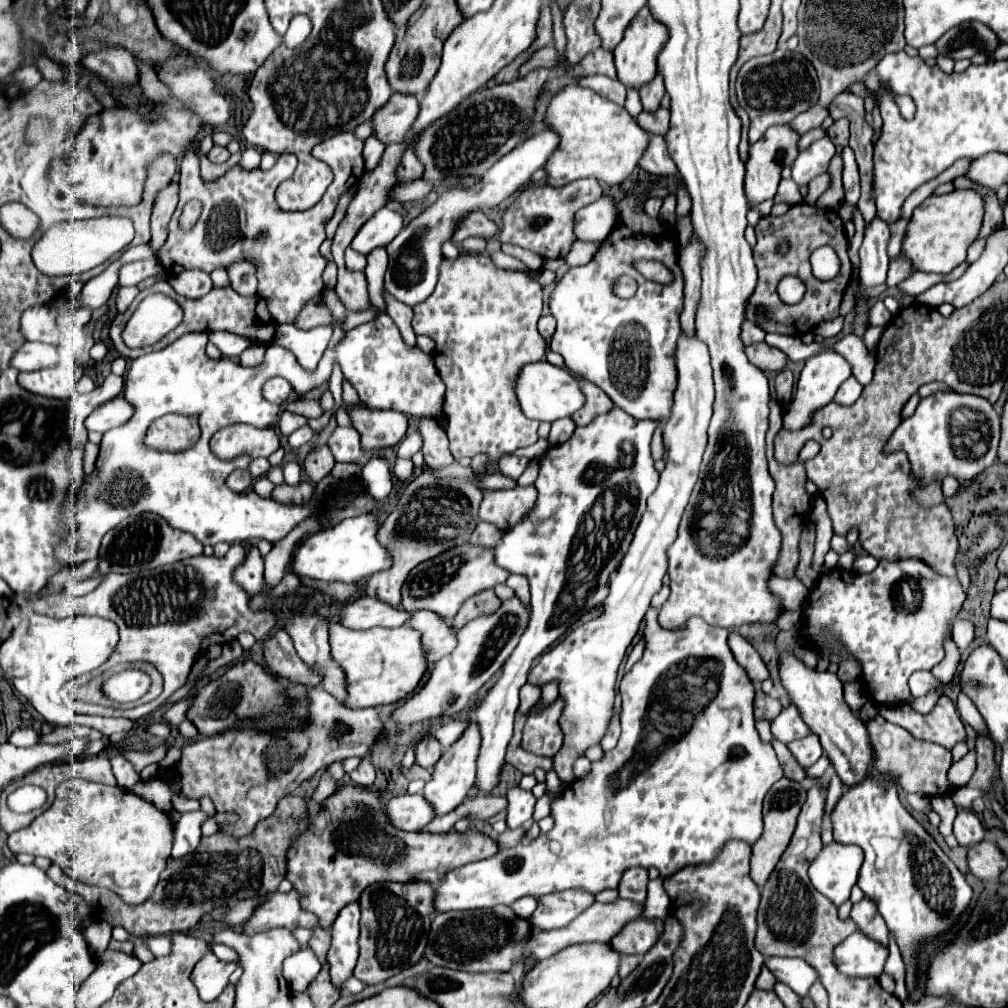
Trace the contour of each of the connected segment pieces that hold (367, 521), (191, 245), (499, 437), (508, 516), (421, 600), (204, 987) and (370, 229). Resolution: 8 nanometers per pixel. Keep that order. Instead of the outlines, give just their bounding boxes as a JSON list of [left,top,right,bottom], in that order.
[[293,513,393,581],[157,131,365,323],[413,253,547,461],[479,487,537,529],[401,543,511,621],[191,951,237,1001],[351,207,403,257]]

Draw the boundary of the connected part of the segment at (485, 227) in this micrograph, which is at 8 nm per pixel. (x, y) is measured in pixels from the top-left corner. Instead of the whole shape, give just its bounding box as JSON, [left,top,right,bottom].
[453,211,497,243]

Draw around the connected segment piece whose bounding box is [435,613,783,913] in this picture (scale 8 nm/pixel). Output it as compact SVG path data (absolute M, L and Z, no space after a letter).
M647 615L647 625L643 631L643 637L647 641L645 653L641 661L637 661L629 673L619 683L619 693L623 699L623 713L621 713L621 737L619 743L613 751L607 751L603 761L593 763L593 769L587 777L573 781L553 803L551 803L551 815L555 819L555 825L549 833L539 835L537 839L529 843L517 843L511 849L501 849L493 857L475 861L469 865L463 865L455 871L451 871L445 881L441 881L435 889L437 899L435 899L435 909L445 913L445 911L465 911L465 909L485 909L485 907L495 907L495 905L513 905L517 899L525 895L533 897L543 897L553 891L565 891L565 889L587 889L589 893L599 893L603 889L615 889L623 871L629 867L655 867L659 869L661 877L669 877L675 871L683 869L685 865L701 865L709 863L717 849L729 841L729 839L743 839L747 843L755 843L761 837L763 831L763 797L771 789L775 781L783 777L781 765L777 761L777 755L771 747L771 743L763 743L757 729L755 729L755 719L753 719L753 697L755 697L755 687L745 675L745 669L733 659L733 653L729 651L727 645L727 629L721 627L711 627L699 617L691 617L685 631L665 631L657 623L655 615Z

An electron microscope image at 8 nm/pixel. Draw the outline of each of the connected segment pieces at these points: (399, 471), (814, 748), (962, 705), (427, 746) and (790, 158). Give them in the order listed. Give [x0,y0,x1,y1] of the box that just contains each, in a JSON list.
[[393,459,413,481],[787,735,823,769],[956,693,987,733],[415,735,441,769],[745,125,799,207]]

